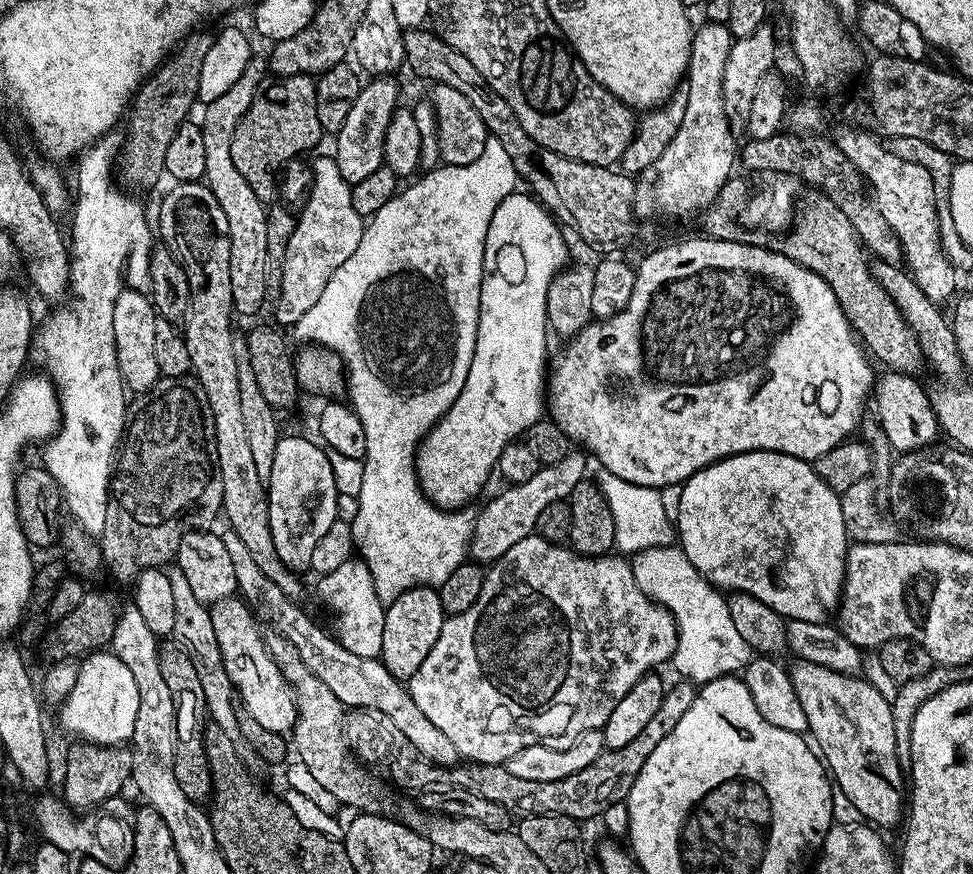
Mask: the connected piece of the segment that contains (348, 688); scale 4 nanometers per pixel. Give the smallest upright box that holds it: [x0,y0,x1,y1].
[222,530,461,766]

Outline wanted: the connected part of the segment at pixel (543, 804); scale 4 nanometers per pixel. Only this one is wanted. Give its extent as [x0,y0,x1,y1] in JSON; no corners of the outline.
[448,682,698,822]

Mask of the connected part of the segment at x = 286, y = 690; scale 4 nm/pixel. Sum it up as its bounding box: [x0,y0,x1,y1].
[210,595,296,733]

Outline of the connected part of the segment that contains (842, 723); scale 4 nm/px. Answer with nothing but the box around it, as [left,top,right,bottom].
[790,660,906,830]

